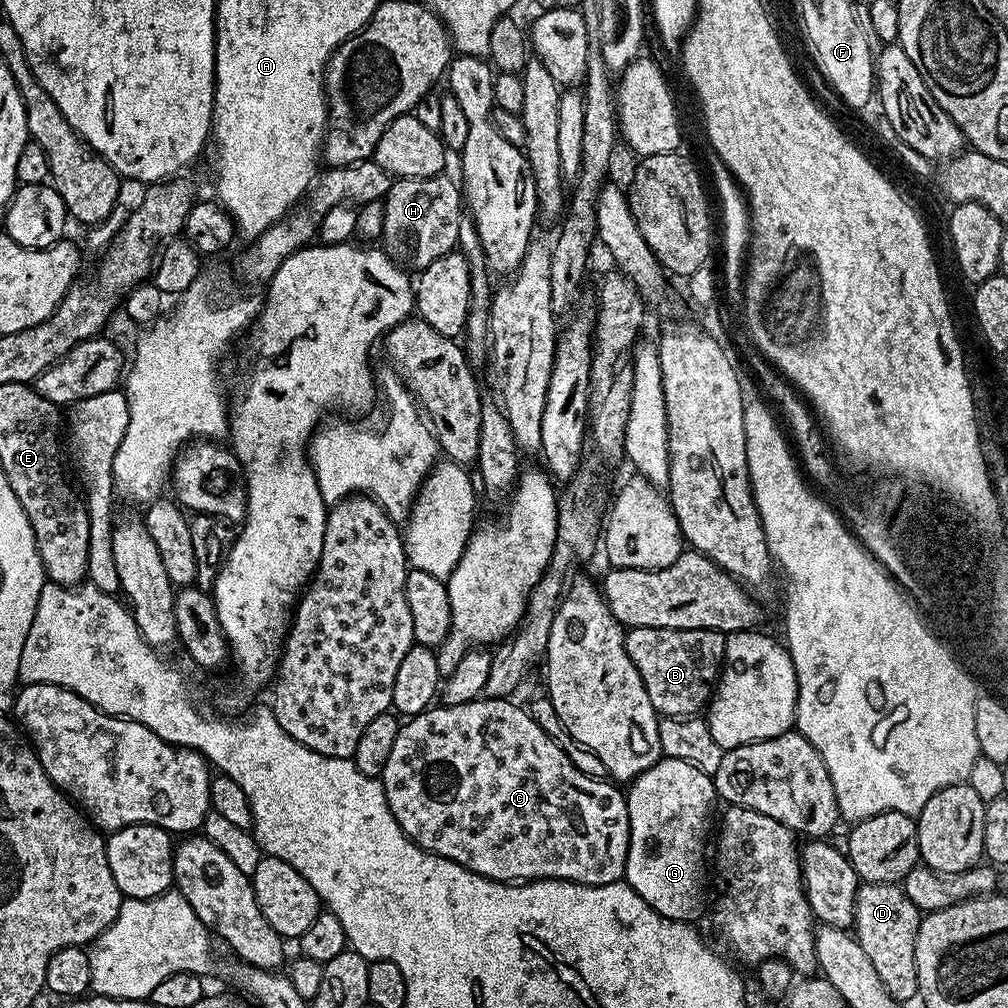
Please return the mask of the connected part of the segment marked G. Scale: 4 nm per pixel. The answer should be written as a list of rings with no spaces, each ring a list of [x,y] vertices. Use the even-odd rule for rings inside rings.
[[[661,758],[654,766],[650,766],[650,770],[646,770],[632,779],[626,788],[626,799],[628,801],[628,857],[624,867],[624,880],[658,914],[671,920],[695,921],[695,916],[699,914],[700,907],[704,904],[704,843],[707,840],[709,843],[710,840],[708,815],[712,812],[712,800],[717,799],[713,777],[698,770],[698,766],[694,766],[690,762],[682,762],[678,758]]]

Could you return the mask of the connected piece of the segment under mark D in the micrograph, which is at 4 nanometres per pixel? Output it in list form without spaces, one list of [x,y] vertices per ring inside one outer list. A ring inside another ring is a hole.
[[[861,883],[856,901],[854,902],[854,935],[862,950],[866,950],[866,958],[870,958],[874,966],[874,974],[882,978],[882,986],[898,1002],[916,1000],[920,987],[918,986],[918,966],[916,965],[916,943],[922,913],[910,898],[906,898],[900,884],[866,884]]]

